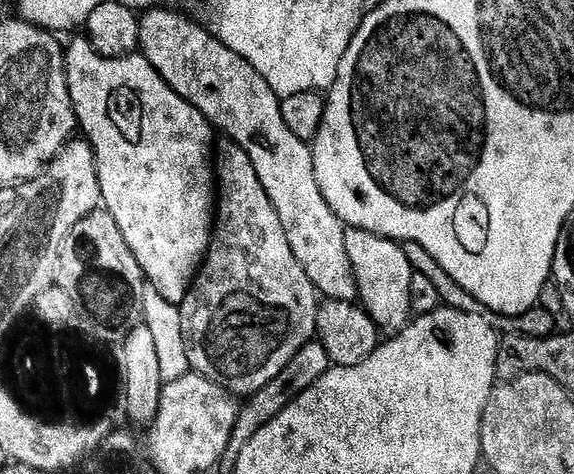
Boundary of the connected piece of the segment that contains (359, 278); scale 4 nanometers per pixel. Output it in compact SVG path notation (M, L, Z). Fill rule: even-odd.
M345 229L346 256L354 268L359 305L381 331L399 332L413 317L410 308L410 280L413 276L410 260L406 260L403 245L365 230Z

